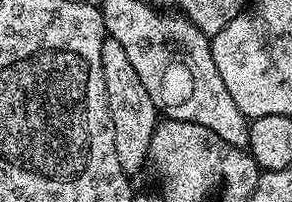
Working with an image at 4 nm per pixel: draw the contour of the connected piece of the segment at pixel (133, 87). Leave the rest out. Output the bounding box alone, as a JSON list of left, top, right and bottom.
[101,58,159,174]

